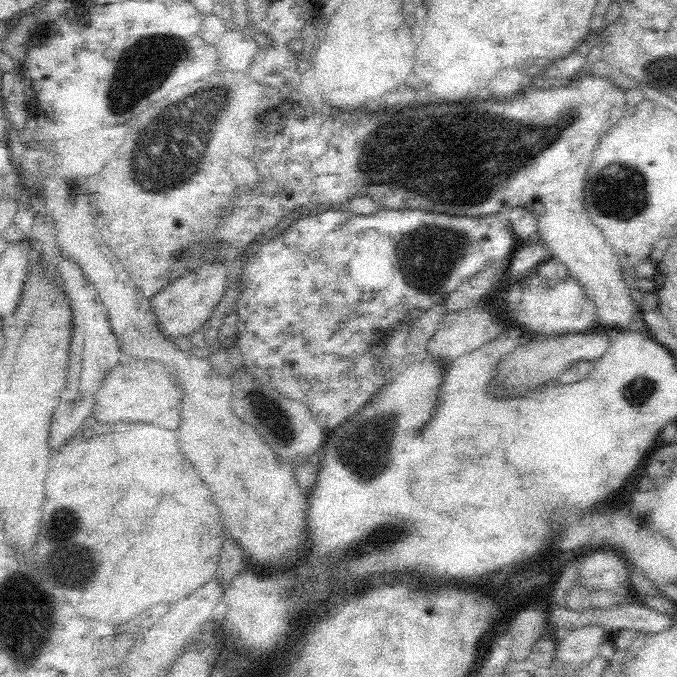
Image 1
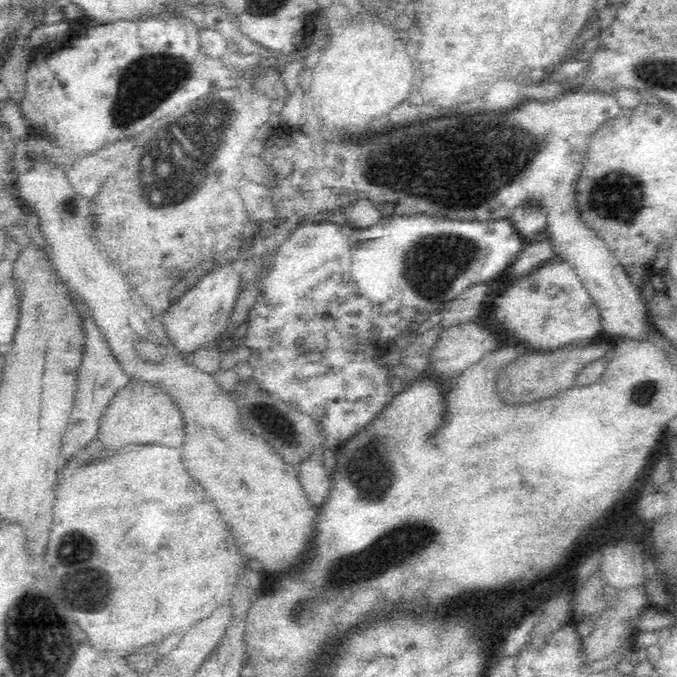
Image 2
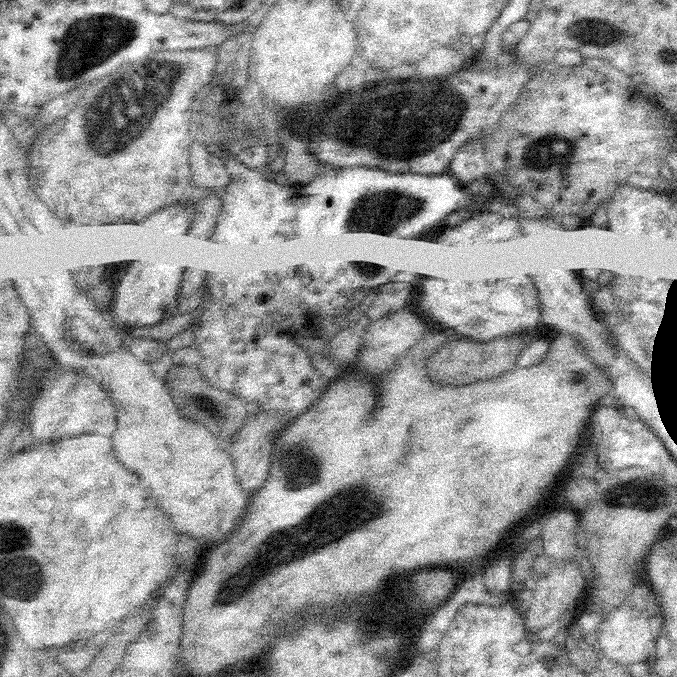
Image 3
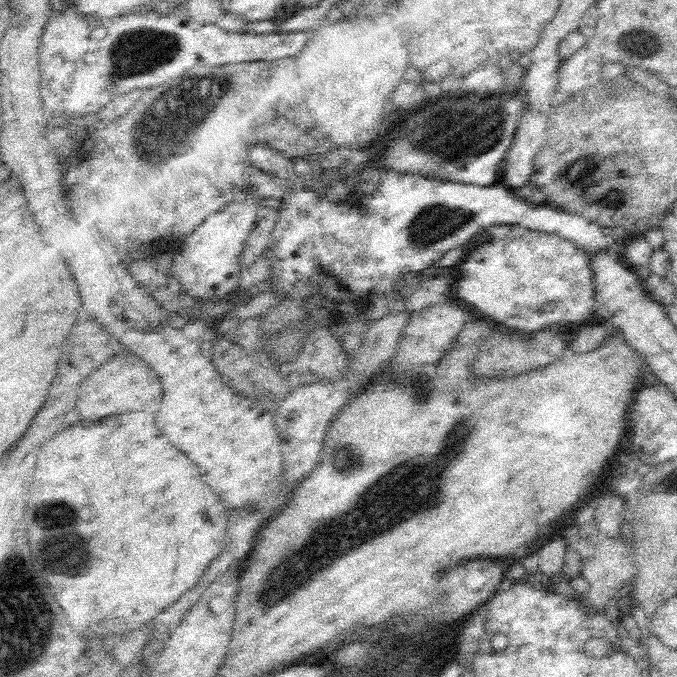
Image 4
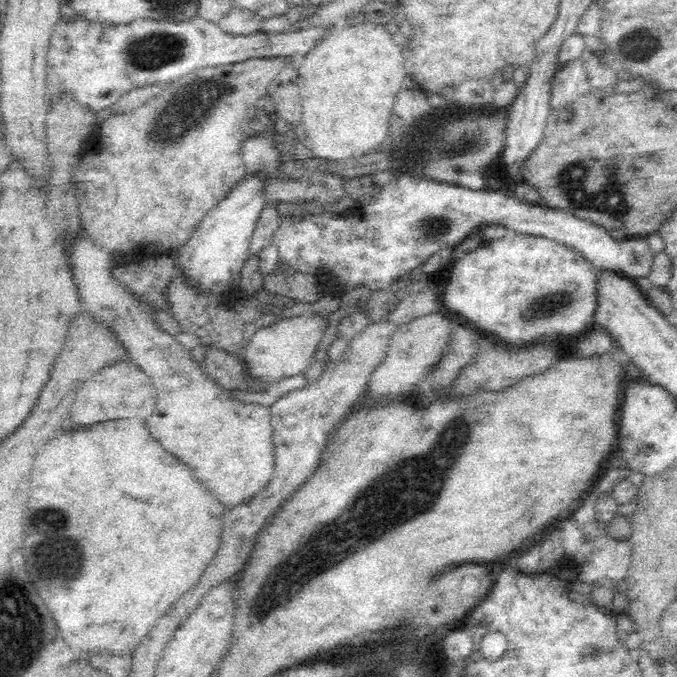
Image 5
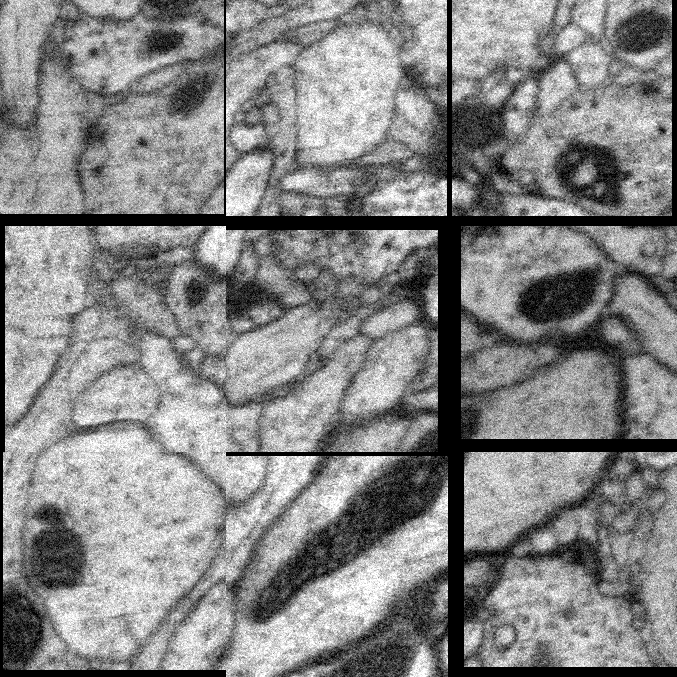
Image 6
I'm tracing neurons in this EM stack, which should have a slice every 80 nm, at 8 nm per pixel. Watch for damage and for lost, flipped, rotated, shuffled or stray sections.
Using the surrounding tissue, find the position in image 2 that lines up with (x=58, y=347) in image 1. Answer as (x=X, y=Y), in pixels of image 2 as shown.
(x=65, y=368)

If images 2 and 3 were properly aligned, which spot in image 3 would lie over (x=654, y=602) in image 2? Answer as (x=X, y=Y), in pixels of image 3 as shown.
(x=588, y=583)

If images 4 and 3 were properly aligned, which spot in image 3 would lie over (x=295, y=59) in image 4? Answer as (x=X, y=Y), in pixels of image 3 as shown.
(x=252, y=44)

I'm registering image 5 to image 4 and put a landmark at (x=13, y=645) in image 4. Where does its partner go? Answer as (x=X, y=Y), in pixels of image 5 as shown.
(x=9, y=648)

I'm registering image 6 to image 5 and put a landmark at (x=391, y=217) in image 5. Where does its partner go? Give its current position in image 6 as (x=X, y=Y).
(x=386, y=207)

